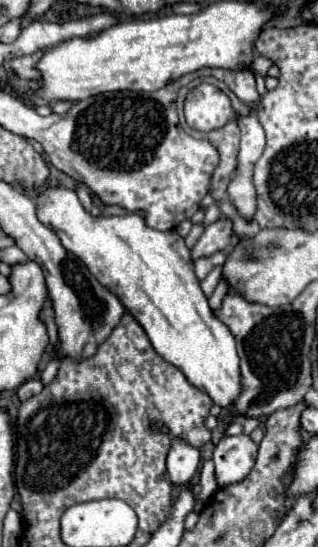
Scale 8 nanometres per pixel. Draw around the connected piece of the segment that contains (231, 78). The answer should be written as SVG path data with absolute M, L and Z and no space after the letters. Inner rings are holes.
M203 68L195 72L195 76L215 76L217 80L223 80L235 96L245 102L251 110L257 110L261 104L261 96L255 86L255 74L247 72L245 68L241 70L225 70L225 68Z

